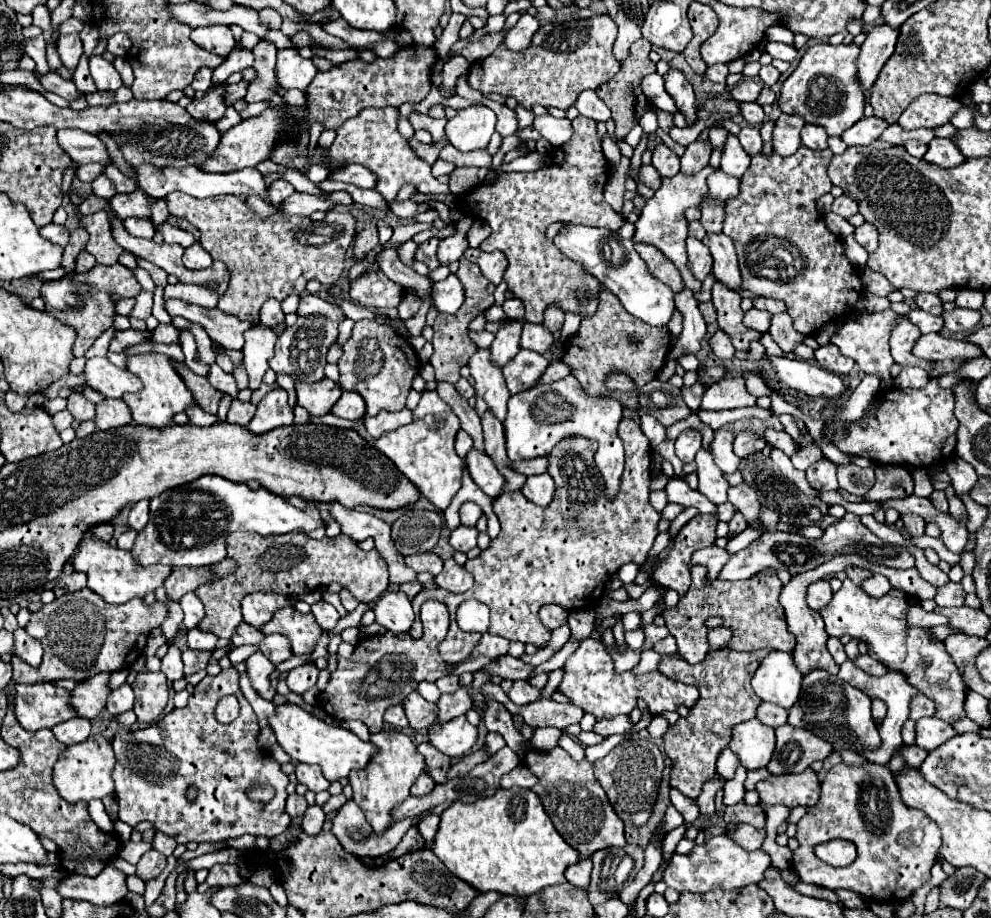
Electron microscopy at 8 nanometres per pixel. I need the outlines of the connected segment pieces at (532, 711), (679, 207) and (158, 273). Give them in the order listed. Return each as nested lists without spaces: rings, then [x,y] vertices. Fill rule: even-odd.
[[[509,699],[503,703],[513,715],[521,715],[531,727],[557,727],[565,729],[573,723],[579,723],[585,711],[571,703],[557,703],[553,699],[539,699],[529,705],[515,705]]]
[[[707,165],[705,169],[701,169],[699,173],[693,173],[693,175],[677,173],[675,177],[665,177],[661,189],[657,189],[655,195],[645,203],[643,213],[641,213],[639,221],[635,223],[633,241],[635,243],[649,243],[649,245],[655,245],[657,249],[661,249],[665,253],[665,257],[669,257],[675,263],[675,267],[681,271],[685,287],[689,287],[693,293],[697,293],[701,289],[701,281],[697,281],[691,275],[691,271],[687,269],[687,249],[685,249],[687,219],[685,219],[685,209],[697,207],[701,203],[701,197],[705,195],[705,179],[713,171],[715,169],[711,165]]]
[[[137,257],[137,263],[143,267],[143,269],[147,269],[149,271],[149,275],[151,275],[151,279],[155,281],[155,285],[167,285],[167,273],[163,271],[163,269],[159,269],[157,265],[153,265],[153,263],[149,263],[149,261],[145,261],[145,259],[141,259],[141,257]]]

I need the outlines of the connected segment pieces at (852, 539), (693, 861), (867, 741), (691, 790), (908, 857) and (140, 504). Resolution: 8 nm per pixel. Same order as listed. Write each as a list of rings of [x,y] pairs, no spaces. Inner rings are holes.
[[[845,513],[843,519],[839,519],[835,525],[827,527],[823,539],[807,539],[803,535],[789,535],[781,531],[765,531],[761,533],[749,547],[743,551],[731,555],[731,559],[725,563],[725,567],[719,571],[717,579],[723,581],[737,581],[737,579],[749,579],[765,569],[785,569],[791,575],[795,573],[805,573],[815,569],[817,565],[829,561],[835,555],[845,555],[845,553],[857,553],[867,557],[873,563],[885,563],[887,567],[895,569],[911,569],[915,567],[915,557],[903,547],[903,545],[891,545],[875,537],[855,513]]]
[[[715,835],[709,841],[705,841],[699,847],[693,847],[689,855],[673,855],[669,861],[663,881],[667,887],[677,889],[677,891],[695,891],[695,893],[705,893],[713,891],[717,887],[721,889],[739,889],[751,883],[759,883],[763,879],[765,869],[771,865],[771,859],[765,851],[747,851],[739,847],[731,837],[727,835]]]
[[[811,671],[803,677],[801,697],[793,709],[789,709],[789,725],[807,729],[839,749],[873,749],[879,745],[877,725],[871,719],[871,699],[825,671]]]
[[[731,649],[711,651],[701,663],[689,665],[681,657],[663,655],[659,661],[659,671],[663,671],[667,677],[695,685],[701,693],[701,699],[697,705],[689,711],[685,719],[679,719],[677,723],[669,725],[667,733],[663,735],[665,741],[665,753],[673,761],[671,769],[671,787],[679,789],[685,797],[695,799],[701,793],[701,787],[707,779],[715,777],[715,761],[721,753],[721,749],[729,743],[731,731],[737,723],[749,721],[755,717],[757,705],[761,699],[753,693],[751,677],[757,671],[761,659],[769,655],[769,649],[759,649],[751,653],[739,653]]]
[[[839,763],[835,765],[825,781],[821,783],[821,799],[817,805],[809,807],[807,813],[801,817],[797,823],[797,841],[801,843],[797,851],[793,851],[793,869],[801,877],[801,881],[811,883],[811,885],[821,885],[827,889],[847,889],[855,891],[859,895],[865,895],[867,899],[909,899],[921,885],[925,885],[931,877],[931,865],[935,863],[935,857],[941,847],[941,833],[933,821],[929,821],[921,811],[917,809],[907,809],[901,801],[899,787],[885,765],[875,765],[875,763],[865,763],[861,767],[855,765],[845,765]],[[843,837],[847,841],[853,841],[857,847],[857,859],[847,865],[847,867],[829,867],[825,861],[821,861],[815,853],[813,847],[817,843]]]
[[[137,501],[131,505],[129,511],[129,529],[133,531],[141,531],[149,521],[149,501]]]

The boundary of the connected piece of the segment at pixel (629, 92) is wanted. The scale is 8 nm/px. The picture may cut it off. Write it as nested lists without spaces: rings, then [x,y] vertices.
[[[639,39],[637,43],[633,43],[633,49],[629,49],[629,57],[625,59],[625,65],[621,65],[621,71],[609,79],[607,83],[599,85],[597,87],[597,95],[605,101],[605,105],[611,109],[613,113],[613,121],[615,121],[615,139],[617,141],[623,141],[625,135],[637,125],[639,117],[645,113],[645,111],[655,111],[657,113],[657,121],[659,121],[659,127],[669,133],[671,127],[673,127],[673,115],[671,113],[663,113],[661,109],[657,109],[655,105],[649,103],[649,99],[643,95],[641,91],[641,79],[649,73],[655,73],[655,63],[649,59],[649,51],[651,51],[651,43],[645,41],[645,39]]]

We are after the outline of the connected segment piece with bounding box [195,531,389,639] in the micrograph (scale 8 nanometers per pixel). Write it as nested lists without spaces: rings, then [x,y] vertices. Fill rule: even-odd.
[[[237,531],[227,537],[227,557],[233,557],[239,567],[231,575],[215,577],[195,591],[205,605],[205,619],[199,623],[199,629],[211,631],[219,639],[231,639],[233,631],[241,623],[241,599],[253,591],[301,595],[317,591],[321,585],[329,585],[331,581],[339,581],[361,603],[371,603],[377,601],[389,585],[389,571],[383,557],[375,549],[369,553],[361,551],[357,541],[345,535],[315,541],[305,533],[261,537],[259,533]]]

